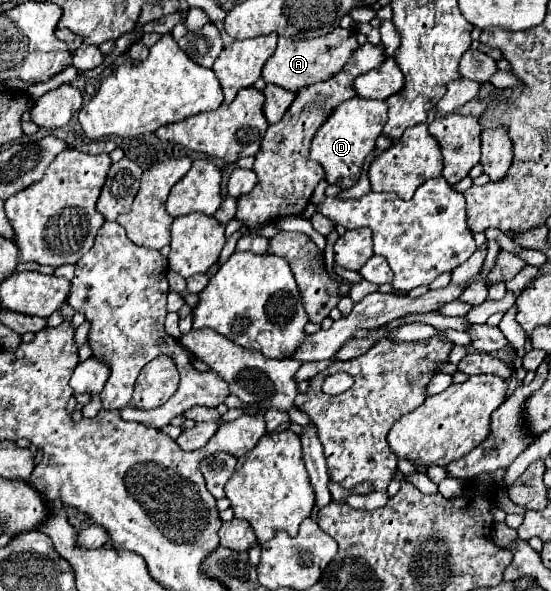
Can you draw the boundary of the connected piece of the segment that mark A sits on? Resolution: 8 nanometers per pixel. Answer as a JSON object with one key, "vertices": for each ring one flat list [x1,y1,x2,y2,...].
{"vertices":[[336,28,334,32,322,36,322,38,312,38,312,40,290,40,290,38,278,38,278,48,270,56,268,64,262,70,262,78,266,84,276,84,282,86,290,92,298,92,304,86,322,82,336,74,338,70,344,68,346,60,352,56,352,52,358,48,356,42,356,32,354,30,344,30]]}

